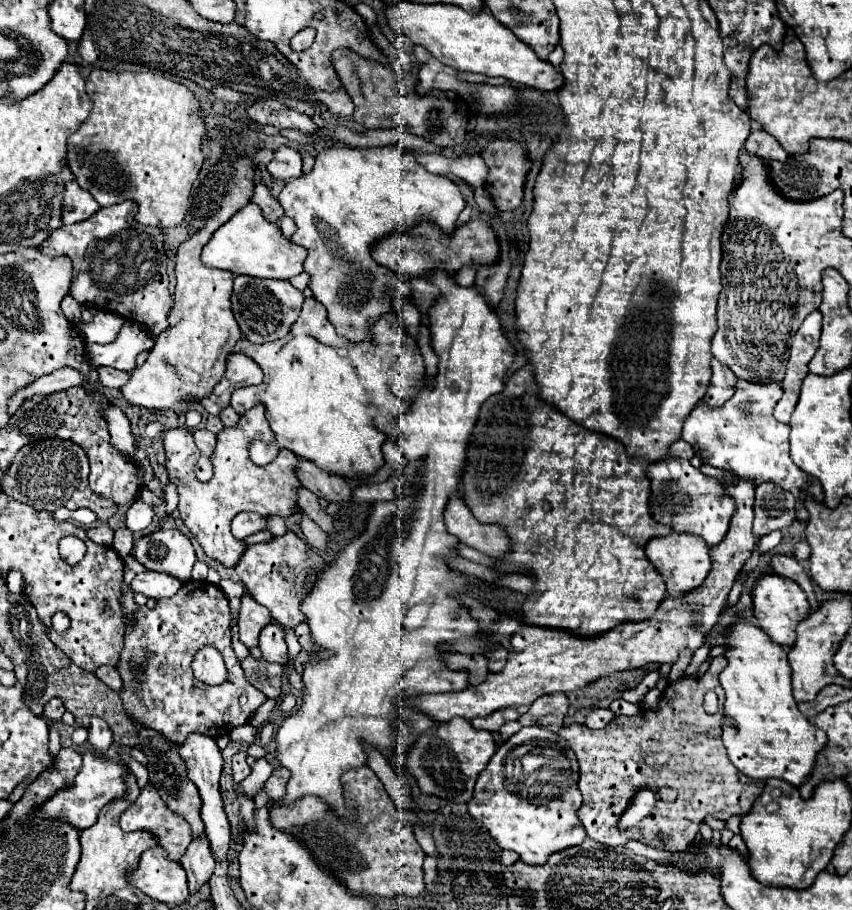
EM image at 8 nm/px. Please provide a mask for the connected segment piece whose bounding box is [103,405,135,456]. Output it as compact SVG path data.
M112 405L112 408L106 408L103 416L107 418L109 424L109 434L111 434L111 444L119 448L125 456L135 454L135 436L131 434L131 424L127 420L124 412Z

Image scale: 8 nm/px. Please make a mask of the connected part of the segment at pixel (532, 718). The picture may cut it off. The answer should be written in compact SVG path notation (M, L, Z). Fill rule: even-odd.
M545 694L545 698L537 698L537 702L531 704L529 712L519 718L523 726L545 726L557 732L563 726L563 720L567 716L567 696L565 694Z

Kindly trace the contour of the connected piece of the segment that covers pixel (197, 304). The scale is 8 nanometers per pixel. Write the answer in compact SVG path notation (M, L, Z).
M241 158L241 160L233 162L233 168L235 168L233 182L227 186L227 194L221 202L221 208L205 224L203 230L199 230L195 236L191 236L187 242L183 242L177 250L177 266L175 266L177 288L175 288L175 306L173 306L173 310L169 312L169 318L167 318L169 328L155 338L155 346L149 352L147 362L141 368L135 368L133 374L131 374L131 380L121 388L123 396L131 404L137 404L137 406L143 406L143 408L177 408L179 404L189 404L191 402L189 398L193 398L195 402L201 402L203 398L207 398L213 392L213 386L225 374L227 358L233 352L235 344L241 340L241 330L237 330L237 322L233 318L231 302L229 302L231 286L233 286L233 274L229 274L225 270L217 270L217 268L207 268L199 260L201 250L209 242L213 232L221 224L225 224L237 210L241 210L253 194L253 166L251 166L251 160Z

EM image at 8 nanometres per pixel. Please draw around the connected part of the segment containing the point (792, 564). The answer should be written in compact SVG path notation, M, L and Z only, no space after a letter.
M771 554L769 556L769 564L773 566L773 570L785 578L791 578L791 580L797 580L797 584L801 584L801 588L805 590L807 598L809 598L809 604L811 608L817 608L817 598L813 594L813 586L811 586L811 580L807 576L807 572L801 568L801 564L791 558L791 556L781 556L781 554Z

